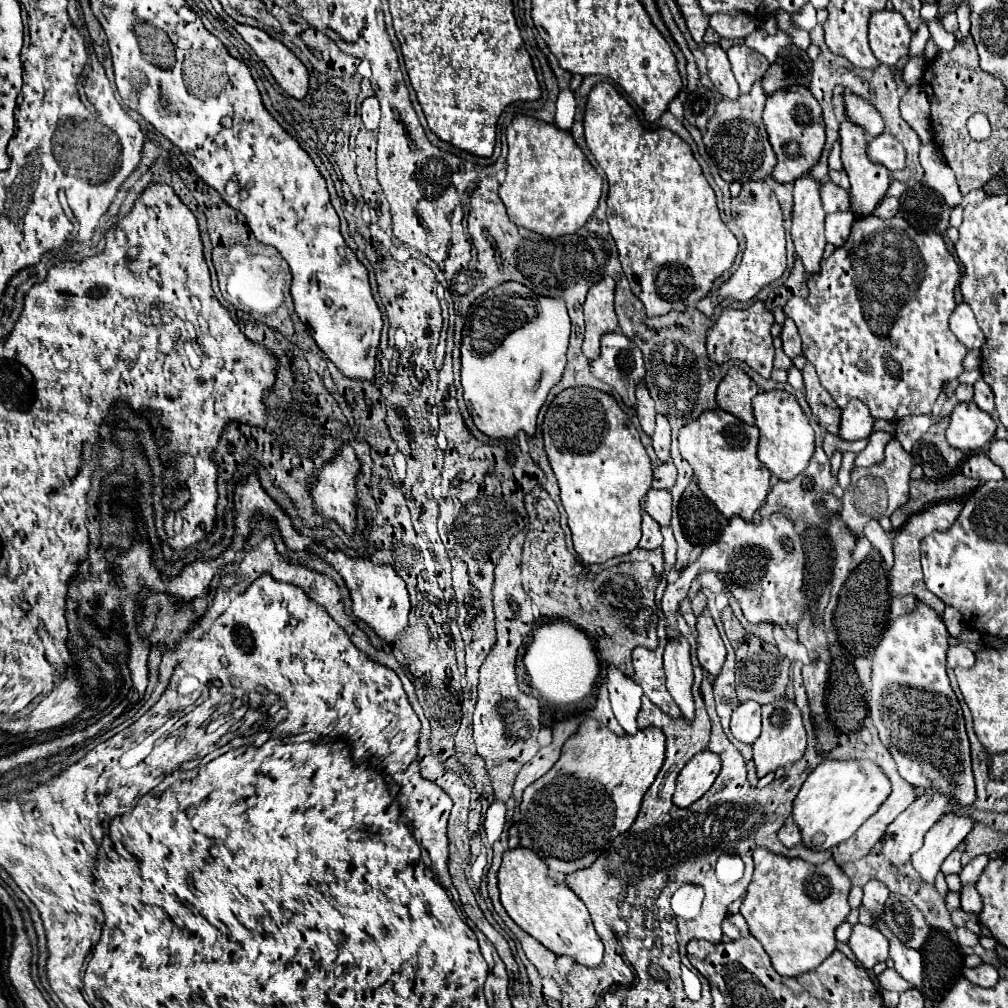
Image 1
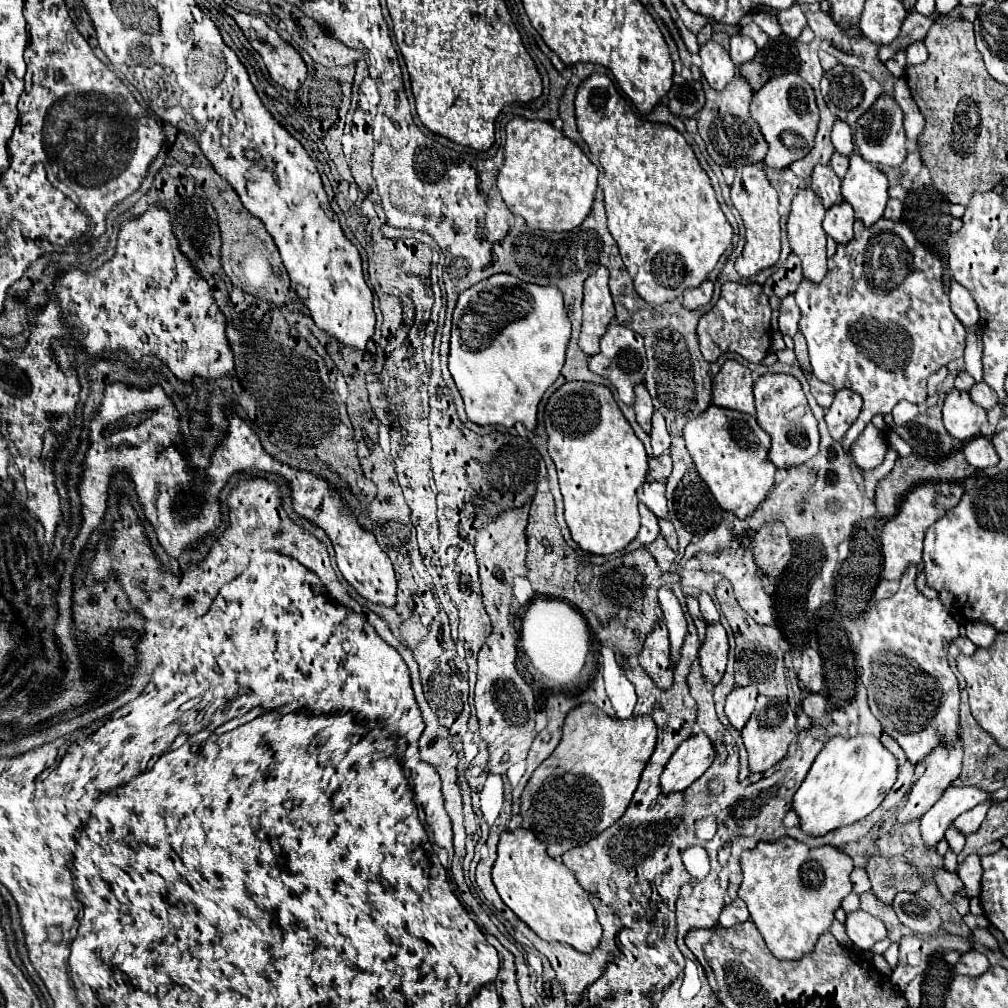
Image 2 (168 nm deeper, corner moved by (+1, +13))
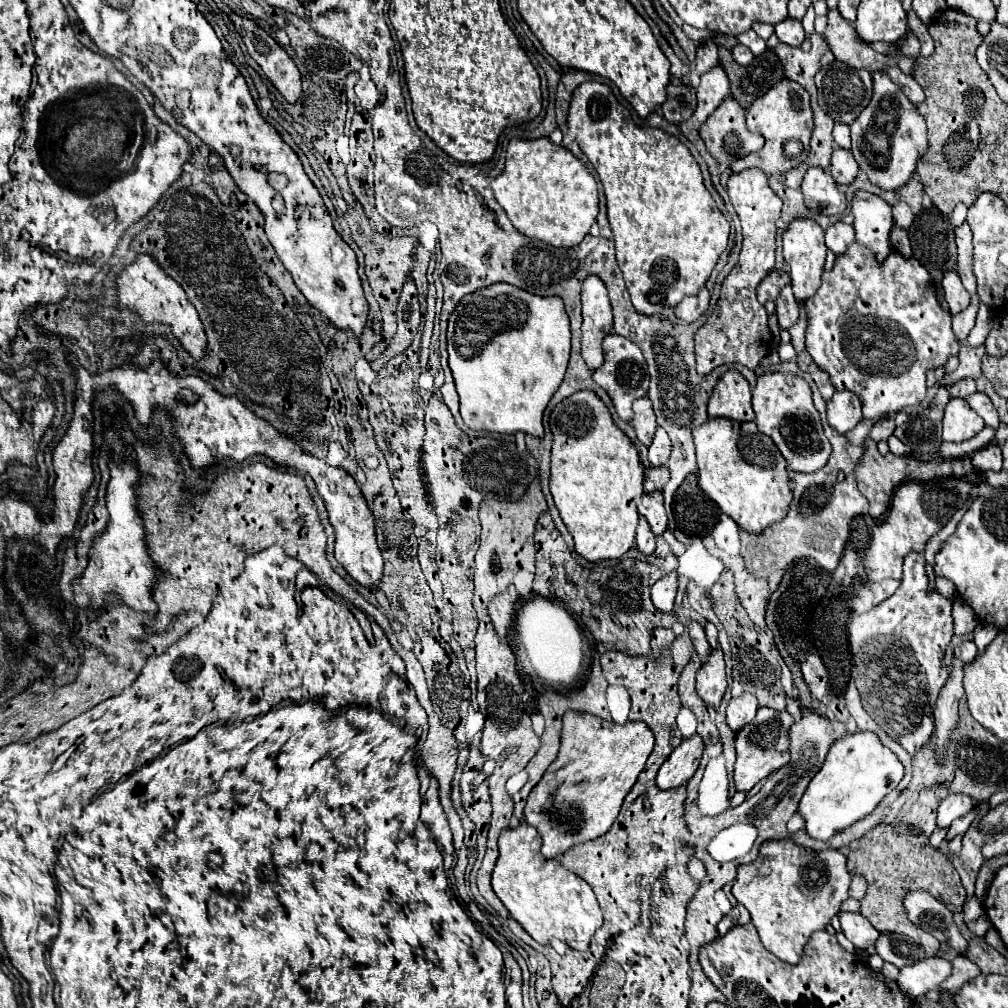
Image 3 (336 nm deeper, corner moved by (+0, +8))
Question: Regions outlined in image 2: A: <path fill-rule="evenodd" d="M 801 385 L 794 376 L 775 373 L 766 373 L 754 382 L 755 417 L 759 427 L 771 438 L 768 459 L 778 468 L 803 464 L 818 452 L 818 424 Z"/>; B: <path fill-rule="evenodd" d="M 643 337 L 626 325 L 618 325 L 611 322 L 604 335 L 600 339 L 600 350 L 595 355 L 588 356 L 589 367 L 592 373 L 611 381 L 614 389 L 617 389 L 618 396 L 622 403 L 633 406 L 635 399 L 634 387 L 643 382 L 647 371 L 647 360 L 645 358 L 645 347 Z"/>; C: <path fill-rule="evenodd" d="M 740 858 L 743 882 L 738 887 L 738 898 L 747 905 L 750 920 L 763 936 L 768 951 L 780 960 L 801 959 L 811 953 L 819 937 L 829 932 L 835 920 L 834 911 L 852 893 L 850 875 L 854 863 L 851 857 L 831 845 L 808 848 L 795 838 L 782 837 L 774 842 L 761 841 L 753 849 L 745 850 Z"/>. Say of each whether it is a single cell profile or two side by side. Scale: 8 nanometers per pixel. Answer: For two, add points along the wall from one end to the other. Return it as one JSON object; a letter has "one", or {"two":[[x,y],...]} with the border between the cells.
{"A":"one","B":"one","C":"one"}

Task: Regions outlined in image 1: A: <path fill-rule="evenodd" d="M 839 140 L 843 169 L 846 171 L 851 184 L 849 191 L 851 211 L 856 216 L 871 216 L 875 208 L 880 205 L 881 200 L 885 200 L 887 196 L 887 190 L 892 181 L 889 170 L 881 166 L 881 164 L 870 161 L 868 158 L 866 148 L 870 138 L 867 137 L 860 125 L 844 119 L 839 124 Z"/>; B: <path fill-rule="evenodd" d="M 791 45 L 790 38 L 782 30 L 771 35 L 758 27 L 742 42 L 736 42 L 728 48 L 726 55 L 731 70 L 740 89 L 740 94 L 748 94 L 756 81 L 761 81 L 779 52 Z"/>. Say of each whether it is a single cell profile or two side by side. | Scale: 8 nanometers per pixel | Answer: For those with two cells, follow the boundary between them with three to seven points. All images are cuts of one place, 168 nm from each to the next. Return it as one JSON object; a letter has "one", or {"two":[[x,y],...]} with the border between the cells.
{"A":"one","B":{"two":[[742,42],[755,49],[770,63]]}}

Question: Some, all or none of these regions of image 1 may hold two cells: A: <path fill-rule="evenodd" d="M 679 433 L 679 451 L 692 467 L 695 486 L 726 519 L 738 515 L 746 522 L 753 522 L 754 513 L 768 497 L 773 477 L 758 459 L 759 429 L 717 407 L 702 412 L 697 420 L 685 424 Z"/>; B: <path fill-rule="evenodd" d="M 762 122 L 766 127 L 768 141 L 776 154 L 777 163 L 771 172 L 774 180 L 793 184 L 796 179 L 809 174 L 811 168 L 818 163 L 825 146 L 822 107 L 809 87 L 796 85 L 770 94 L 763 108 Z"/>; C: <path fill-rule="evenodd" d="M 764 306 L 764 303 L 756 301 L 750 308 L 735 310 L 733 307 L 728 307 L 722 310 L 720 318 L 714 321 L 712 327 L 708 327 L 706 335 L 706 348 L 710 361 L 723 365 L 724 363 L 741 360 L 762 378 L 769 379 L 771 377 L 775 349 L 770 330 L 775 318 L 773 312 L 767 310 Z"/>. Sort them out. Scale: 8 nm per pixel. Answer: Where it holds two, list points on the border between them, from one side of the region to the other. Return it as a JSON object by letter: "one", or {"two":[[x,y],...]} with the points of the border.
{"A":"one","B":"one","C":"one"}

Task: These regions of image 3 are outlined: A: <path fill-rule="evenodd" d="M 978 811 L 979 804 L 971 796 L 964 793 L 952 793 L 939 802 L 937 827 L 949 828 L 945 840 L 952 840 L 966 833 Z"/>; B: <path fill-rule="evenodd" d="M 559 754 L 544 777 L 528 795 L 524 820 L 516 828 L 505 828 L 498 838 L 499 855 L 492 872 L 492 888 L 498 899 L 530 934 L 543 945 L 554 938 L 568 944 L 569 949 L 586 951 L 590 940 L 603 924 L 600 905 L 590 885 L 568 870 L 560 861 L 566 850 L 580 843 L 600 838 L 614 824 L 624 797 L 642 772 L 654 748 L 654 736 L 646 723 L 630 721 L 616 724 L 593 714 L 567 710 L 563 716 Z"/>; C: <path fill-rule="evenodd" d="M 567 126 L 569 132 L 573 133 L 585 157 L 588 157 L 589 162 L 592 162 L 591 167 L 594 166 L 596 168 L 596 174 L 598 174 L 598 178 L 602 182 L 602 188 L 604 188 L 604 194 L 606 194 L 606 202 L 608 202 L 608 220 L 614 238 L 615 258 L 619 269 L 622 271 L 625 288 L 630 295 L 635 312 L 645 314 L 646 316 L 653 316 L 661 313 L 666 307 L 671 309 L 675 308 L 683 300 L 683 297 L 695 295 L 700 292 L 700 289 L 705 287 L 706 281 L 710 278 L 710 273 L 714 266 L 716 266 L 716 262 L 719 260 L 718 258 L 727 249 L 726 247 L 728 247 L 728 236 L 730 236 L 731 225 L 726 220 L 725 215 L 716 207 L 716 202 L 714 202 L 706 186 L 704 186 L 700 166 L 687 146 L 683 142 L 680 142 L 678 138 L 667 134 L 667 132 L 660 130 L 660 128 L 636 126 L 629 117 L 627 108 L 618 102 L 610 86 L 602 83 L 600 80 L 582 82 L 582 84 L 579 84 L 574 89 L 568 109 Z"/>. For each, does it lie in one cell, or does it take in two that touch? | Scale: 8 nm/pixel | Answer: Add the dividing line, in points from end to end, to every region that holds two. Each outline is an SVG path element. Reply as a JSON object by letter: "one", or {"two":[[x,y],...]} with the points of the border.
{"A":{"two":[[977,805],[974,805],[967,812],[960,815],[949,827]]},"B":{"two":[[524,819],[541,837],[540,852],[545,857],[553,857],[559,860]]},"C":"one"}

